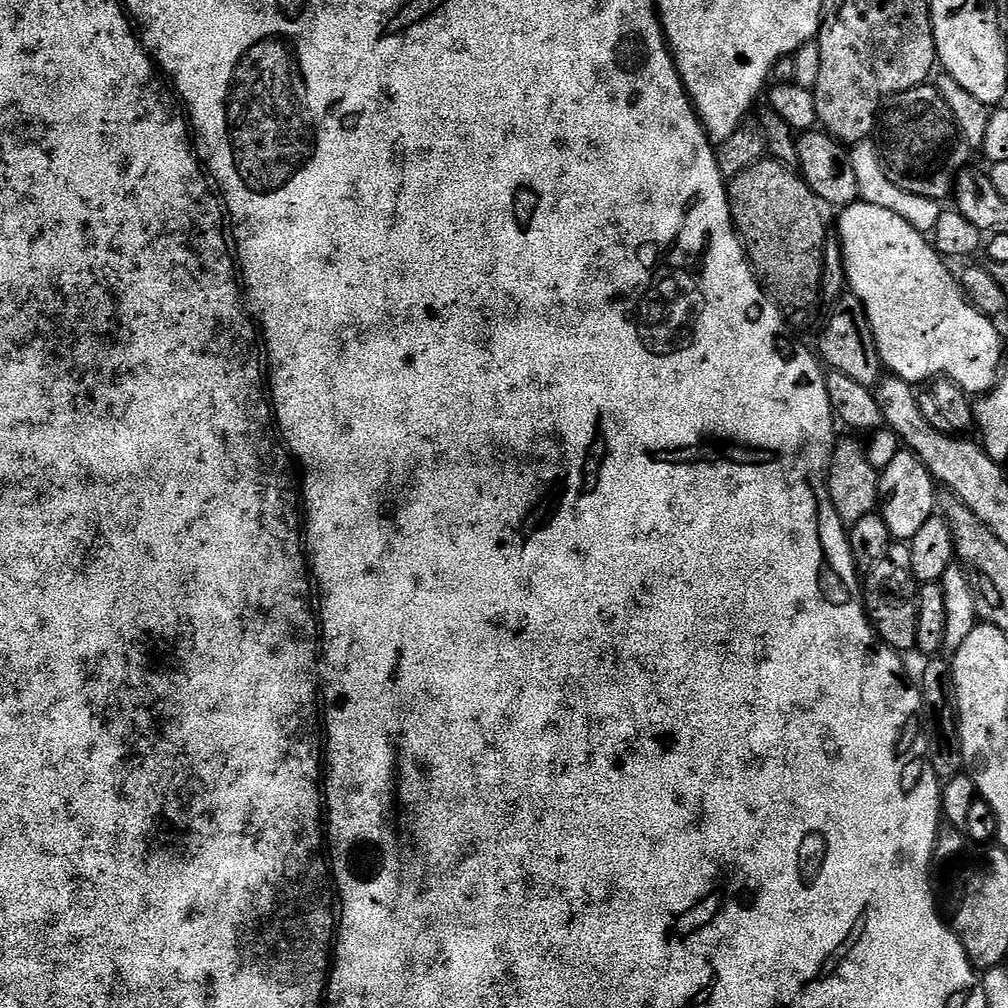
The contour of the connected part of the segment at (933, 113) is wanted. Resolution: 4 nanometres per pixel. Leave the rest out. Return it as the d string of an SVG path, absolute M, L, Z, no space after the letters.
M931 83L919 84L905 92L899 92L883 101L878 117L875 143L878 145L880 162L888 169L890 182L937 202L951 197L958 175L956 151L961 151L960 132L956 129L950 106L938 94Z

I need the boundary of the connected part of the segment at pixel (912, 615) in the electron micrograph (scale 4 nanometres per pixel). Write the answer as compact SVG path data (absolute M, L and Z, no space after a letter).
M907 543L889 544L886 554L874 562L874 566L863 577L862 595L864 609L876 629L877 636L889 644L896 652L911 653L916 647L918 636L918 581L910 566L910 550Z

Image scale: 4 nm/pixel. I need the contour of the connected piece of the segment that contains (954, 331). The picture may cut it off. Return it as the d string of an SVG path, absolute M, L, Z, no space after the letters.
M857 202L843 209L839 213L839 216L840 229L838 229L838 235L840 245L844 251L844 269L848 275L848 288L850 289L851 295L859 298L862 306L866 310L868 321L872 327L872 333L876 339L876 345L880 351L881 365L891 375L897 376L899 380L907 380L913 386L919 386L923 380L932 382L937 378L943 378L945 380L953 380L963 392L969 394L987 394L991 392L996 387L996 381L1002 372L1002 369L1000 369L1000 359L1004 356L1004 344L1000 341L1000 332L992 325L995 324L993 317L982 315L970 303L968 297L964 294L963 288L960 287L954 272L952 276L951 270L947 268L949 265L946 263L945 257L939 256L935 248L932 247L931 239L925 233L914 230L914 226L910 226L910 222L906 222L906 218L898 218L898 214L890 214L890 210L882 210L882 206Z

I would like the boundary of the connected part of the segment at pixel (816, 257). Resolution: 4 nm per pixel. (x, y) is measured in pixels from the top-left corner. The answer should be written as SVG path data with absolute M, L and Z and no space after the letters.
M775 158L758 161L750 170L738 174L728 184L728 201L732 223L748 253L752 271L759 277L760 286L771 296L789 321L804 324L811 318L811 308L821 303L820 279L822 278L822 250L828 242L830 229L824 225L822 205L799 171Z

